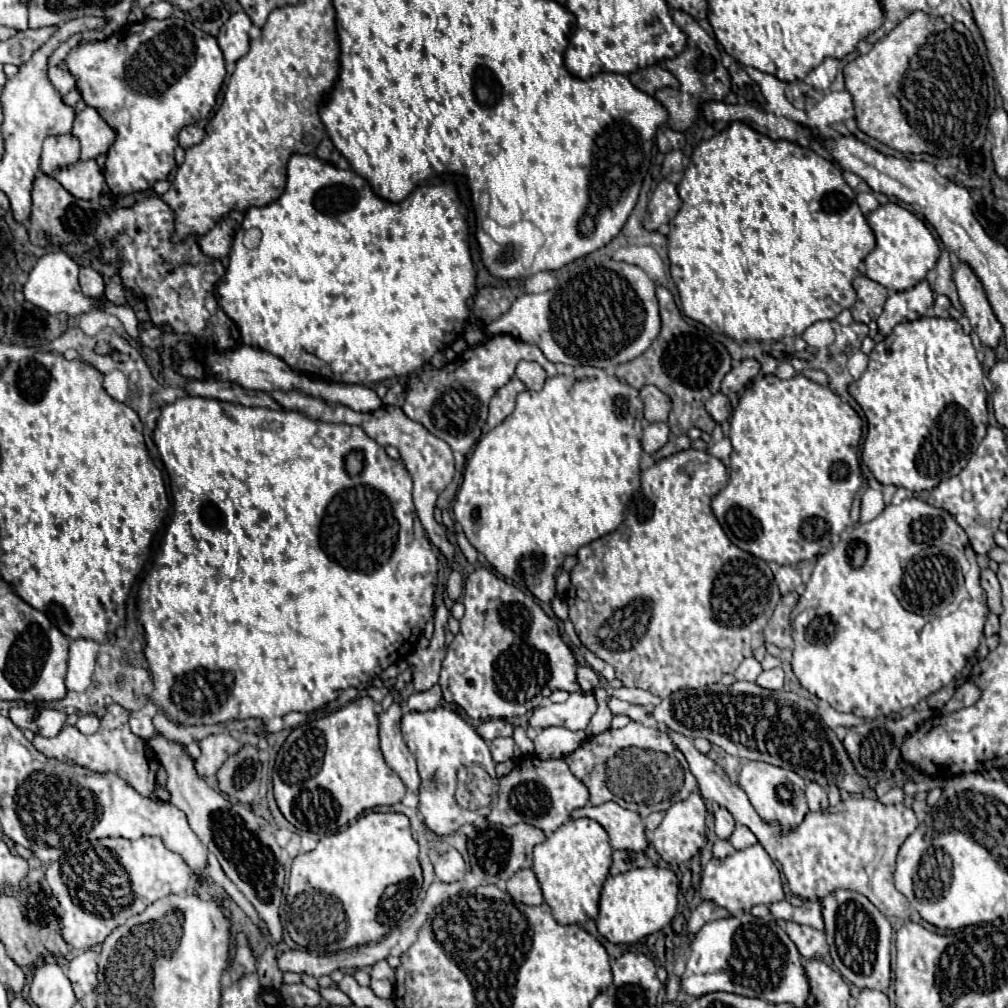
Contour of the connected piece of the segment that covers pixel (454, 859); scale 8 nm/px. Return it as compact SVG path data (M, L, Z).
M451 848L447 850L435 864L435 874L441 882L457 882L457 880L463 880L465 876L465 862L461 858L461 854Z

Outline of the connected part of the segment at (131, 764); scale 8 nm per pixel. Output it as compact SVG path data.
M111 704L107 706L107 714L101 720L101 728L95 734L87 736L87 734L81 734L75 726L67 726L55 738L35 736L33 746L47 758L55 758L55 760L69 762L69 764L79 764L91 772L113 772L119 778L123 778L129 786L133 786L141 796L153 796L157 770L151 770L153 754L151 754L149 742L133 734L129 730L127 720L129 720L129 712L119 704Z

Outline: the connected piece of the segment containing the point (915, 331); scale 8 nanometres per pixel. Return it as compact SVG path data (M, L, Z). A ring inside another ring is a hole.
M923 316L897 324L883 342L875 344L867 370L859 380L849 384L849 394L867 416L863 462L881 484L903 486L911 492L933 490L941 480L961 472L969 462L971 448L981 442L981 436L985 438L987 392L983 386L983 366L977 360L971 336L953 318Z

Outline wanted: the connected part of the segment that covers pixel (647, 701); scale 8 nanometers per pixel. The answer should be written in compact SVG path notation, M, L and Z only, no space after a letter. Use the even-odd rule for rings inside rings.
M625 686L611 690L611 696L625 700L625 702L631 702L631 704L637 704L637 706L653 706L653 704L657 704L657 700L661 700L661 698L653 696L651 692L645 692L641 688L625 688Z

